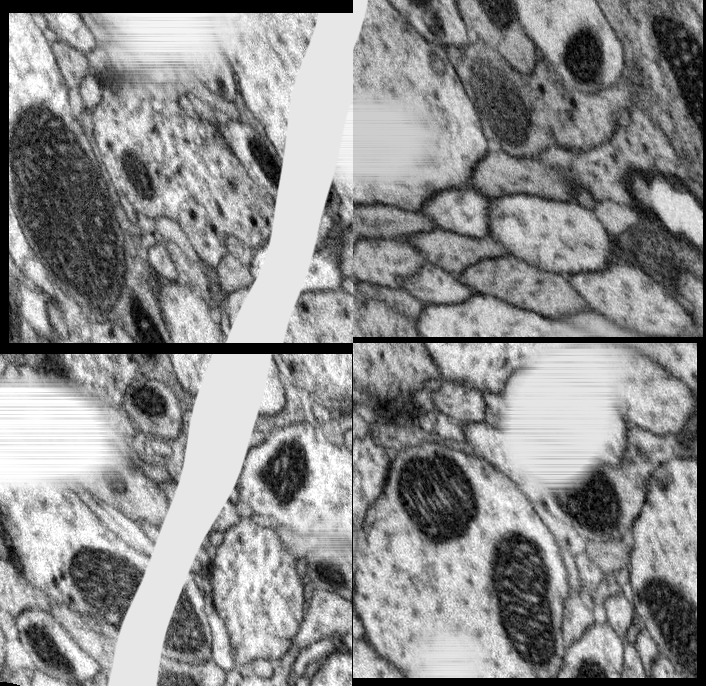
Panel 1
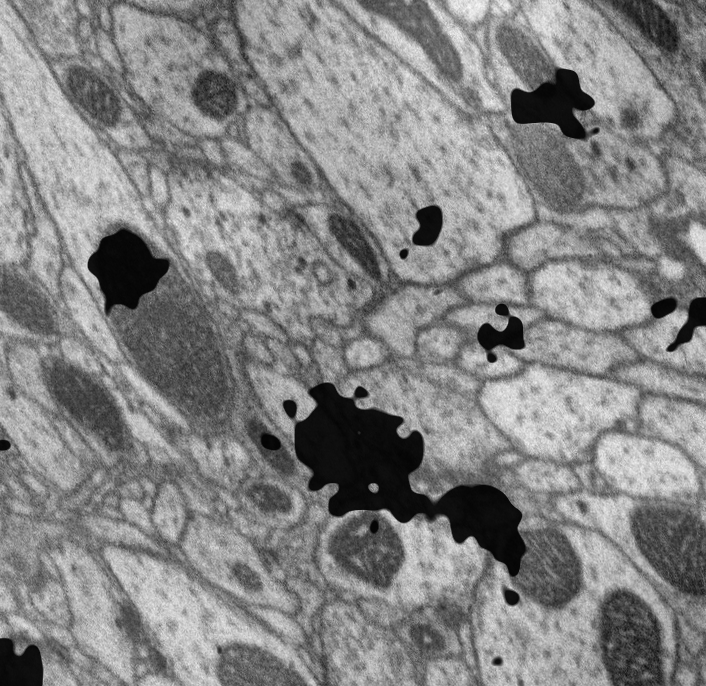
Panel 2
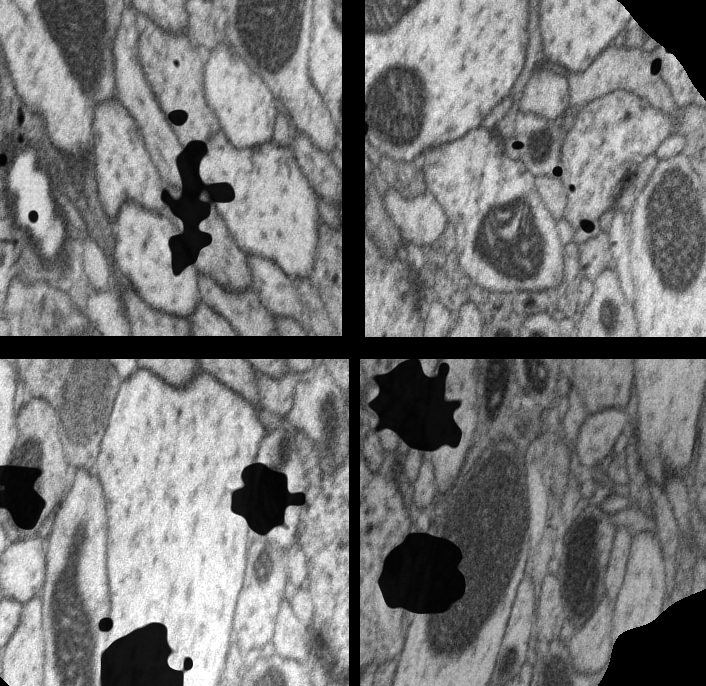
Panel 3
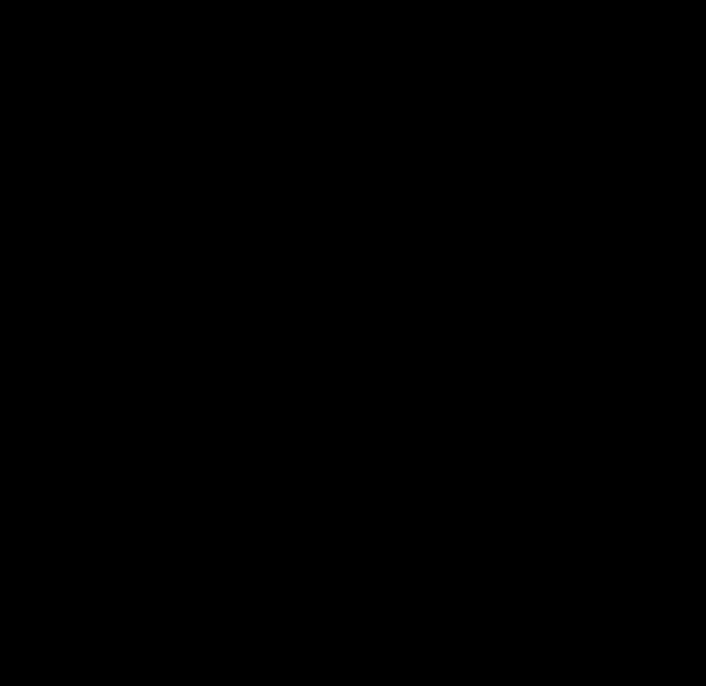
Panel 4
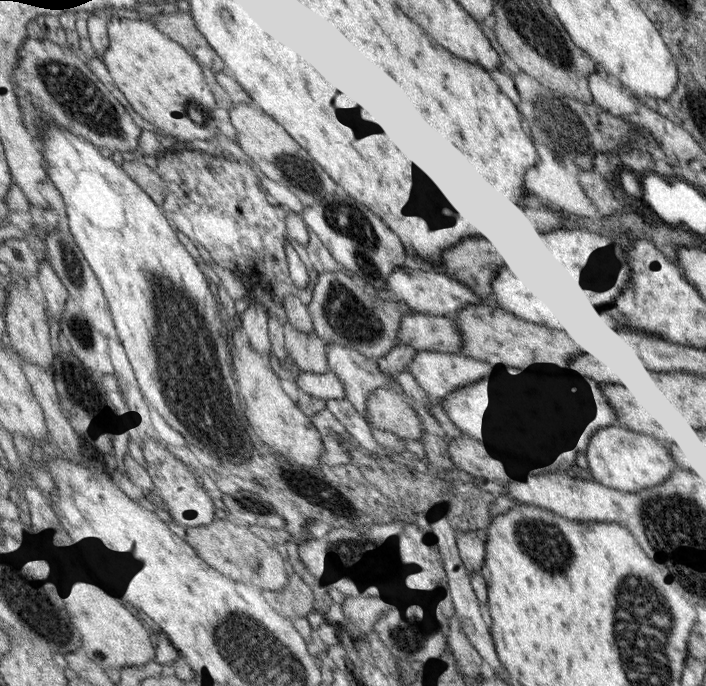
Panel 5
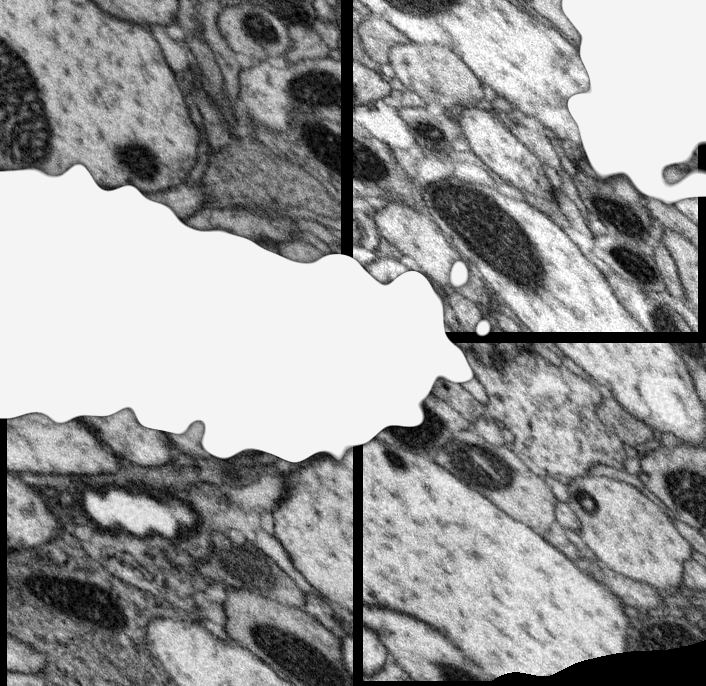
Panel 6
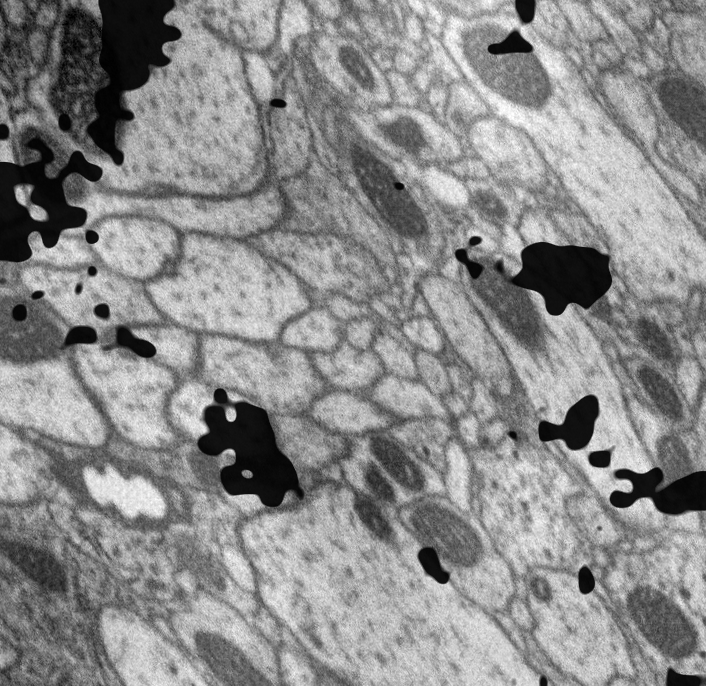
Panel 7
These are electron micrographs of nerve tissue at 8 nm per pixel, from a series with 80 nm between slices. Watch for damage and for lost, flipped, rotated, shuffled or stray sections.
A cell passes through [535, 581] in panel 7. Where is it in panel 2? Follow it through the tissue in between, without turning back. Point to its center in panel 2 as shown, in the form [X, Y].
[178, 72]

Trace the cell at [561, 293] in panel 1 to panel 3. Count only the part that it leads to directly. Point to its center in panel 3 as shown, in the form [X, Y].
[214, 251]

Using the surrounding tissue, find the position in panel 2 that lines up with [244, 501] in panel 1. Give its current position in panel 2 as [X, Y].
[333, 575]

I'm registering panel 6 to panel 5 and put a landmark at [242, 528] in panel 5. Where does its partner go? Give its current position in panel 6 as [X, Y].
[437, 108]

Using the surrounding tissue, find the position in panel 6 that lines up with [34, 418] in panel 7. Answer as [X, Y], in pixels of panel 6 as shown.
[46, 458]

